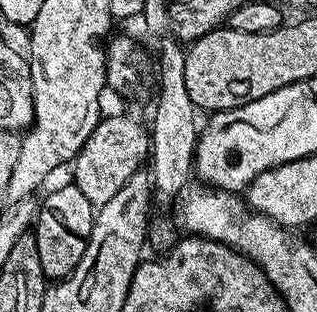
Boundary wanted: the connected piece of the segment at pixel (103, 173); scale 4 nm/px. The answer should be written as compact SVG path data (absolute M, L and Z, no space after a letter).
M108 115L99 120L72 164L73 186L80 189L90 203L98 199L101 206L107 204L109 198L128 181L132 173L141 170L151 156L151 132L145 124L143 126L128 115Z

